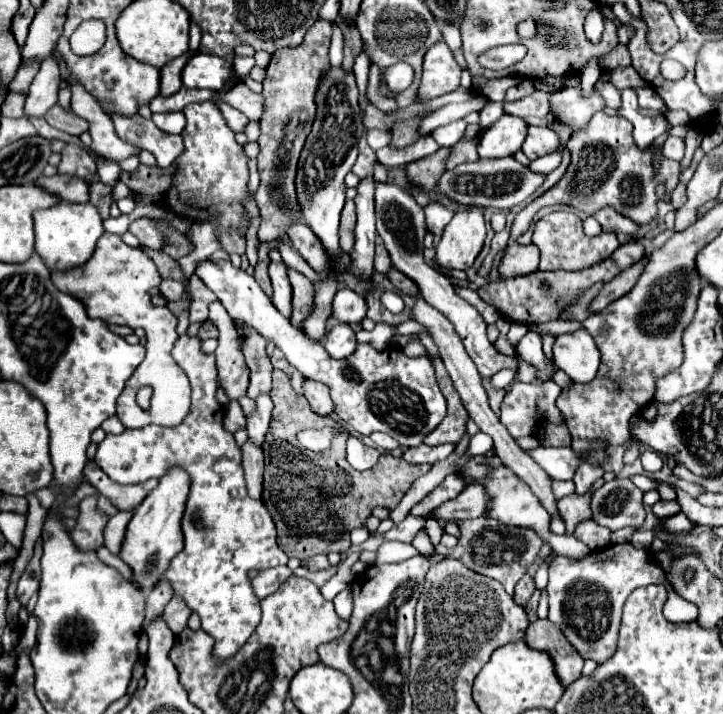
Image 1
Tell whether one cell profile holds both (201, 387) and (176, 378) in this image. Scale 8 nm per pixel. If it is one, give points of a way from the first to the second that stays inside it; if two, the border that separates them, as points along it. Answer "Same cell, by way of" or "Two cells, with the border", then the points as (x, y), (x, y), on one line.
Two cells, with the border (125, 428), (137, 429), (151, 424), (162, 427), (175, 427), (182, 423), (190, 412), (191, 385), (188, 376), (171, 356), (172, 347), (179, 336)

